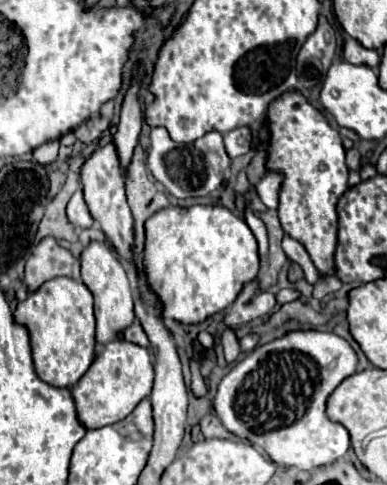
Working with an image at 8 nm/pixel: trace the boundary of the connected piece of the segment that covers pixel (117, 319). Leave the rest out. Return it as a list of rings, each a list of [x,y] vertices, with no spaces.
[[[91,242],[81,254],[81,280],[95,298],[95,320],[97,320],[95,338],[97,338],[97,344],[113,342],[119,336],[119,332],[123,332],[135,320],[131,286],[129,286],[129,278],[127,278],[127,270],[125,270],[123,262],[105,244]]]

